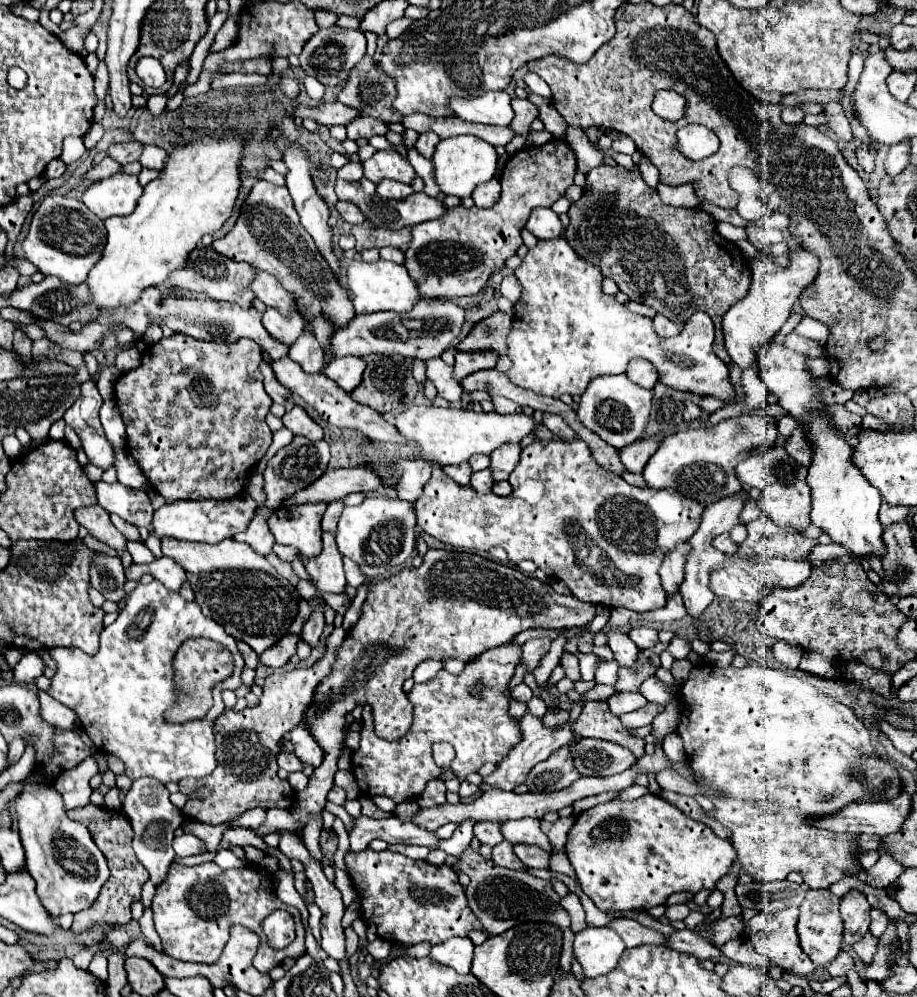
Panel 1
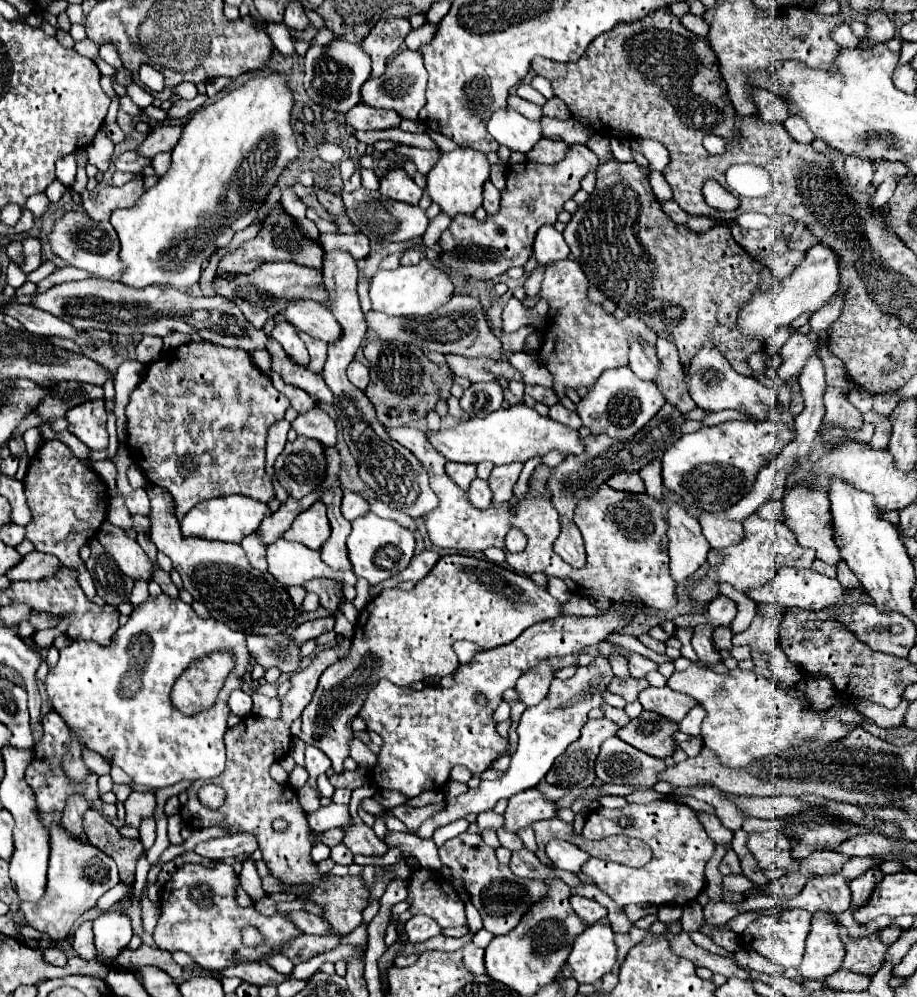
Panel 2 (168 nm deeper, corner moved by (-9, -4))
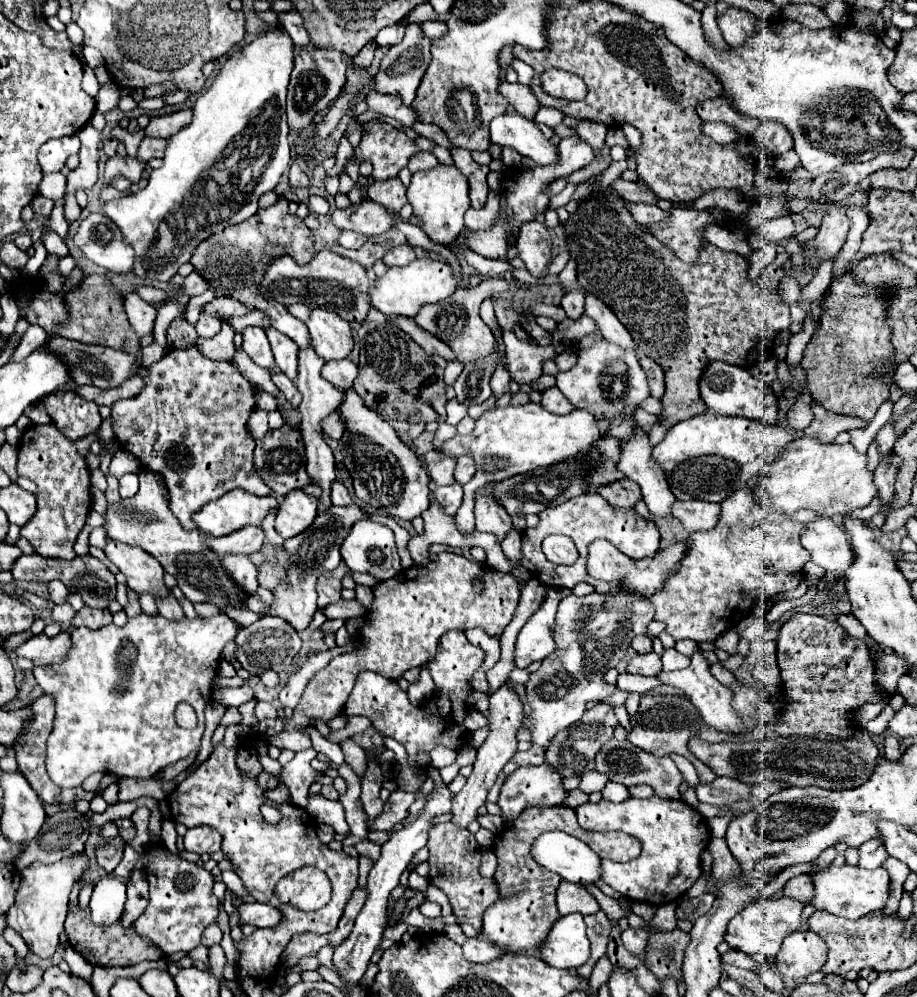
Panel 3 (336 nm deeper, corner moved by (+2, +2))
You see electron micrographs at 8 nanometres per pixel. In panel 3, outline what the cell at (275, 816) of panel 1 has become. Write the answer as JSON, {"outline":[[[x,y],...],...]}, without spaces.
{"outline":[[[210,826],[190,828],[184,836],[184,848],[196,854],[212,854],[220,850],[220,844],[222,844],[222,836]]]}

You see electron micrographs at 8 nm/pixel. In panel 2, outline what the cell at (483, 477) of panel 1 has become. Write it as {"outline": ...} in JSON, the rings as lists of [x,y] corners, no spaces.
{"outline":[[[475,478],[475,480],[471,482],[469,490],[467,490],[467,498],[469,498],[469,502],[471,502],[475,508],[483,510],[483,508],[489,508],[493,494],[491,494],[491,490],[489,490],[489,484],[487,484],[485,480],[479,480],[479,478]]]}

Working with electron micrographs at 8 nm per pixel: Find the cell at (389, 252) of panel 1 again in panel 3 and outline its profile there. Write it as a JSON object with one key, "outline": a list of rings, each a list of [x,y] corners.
{"outline":[[[402,244],[402,246],[394,246],[392,250],[388,250],[382,260],[386,262],[386,266],[404,266],[404,264],[416,260],[416,254],[410,244]]]}

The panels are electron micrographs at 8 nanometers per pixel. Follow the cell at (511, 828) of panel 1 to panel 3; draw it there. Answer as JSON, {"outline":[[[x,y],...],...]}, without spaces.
{"outline":[[[566,832],[542,834],[534,844],[532,856],[540,866],[560,874],[566,882],[592,884],[600,878],[600,856]]]}

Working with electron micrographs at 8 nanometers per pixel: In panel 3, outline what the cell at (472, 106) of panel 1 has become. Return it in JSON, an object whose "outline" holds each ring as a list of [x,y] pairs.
{"outline":[[[504,112],[492,118],[488,128],[492,144],[498,144],[500,148],[510,146],[540,166],[556,162],[556,148],[550,144],[550,140],[544,138],[540,128],[522,114]]]}

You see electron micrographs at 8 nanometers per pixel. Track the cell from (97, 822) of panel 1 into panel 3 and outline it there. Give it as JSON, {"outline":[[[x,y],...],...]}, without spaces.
{"outline":[[[116,836],[110,844],[104,844],[104,846],[98,846],[96,848],[96,858],[98,858],[98,864],[106,870],[106,872],[114,872],[114,868],[122,862],[122,856],[124,856],[124,846],[126,842]]]}

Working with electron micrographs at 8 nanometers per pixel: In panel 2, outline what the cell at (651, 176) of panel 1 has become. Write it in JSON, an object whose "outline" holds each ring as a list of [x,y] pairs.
{"outline":[[[635,138],[631,140],[631,148],[639,154],[643,154],[649,160],[649,170],[659,170],[663,172],[663,168],[669,164],[669,152],[667,148],[657,142],[657,140],[647,140],[647,138]]]}

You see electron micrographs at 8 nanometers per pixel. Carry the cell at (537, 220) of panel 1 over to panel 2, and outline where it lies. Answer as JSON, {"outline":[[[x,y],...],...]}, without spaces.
{"outline":[[[543,226],[539,228],[539,234],[535,236],[533,256],[539,264],[547,266],[551,262],[565,260],[569,256],[569,246],[553,226]]]}

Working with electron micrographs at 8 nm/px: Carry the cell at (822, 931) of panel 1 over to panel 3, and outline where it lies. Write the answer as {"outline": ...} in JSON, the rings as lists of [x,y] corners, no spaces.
{"outline":[[[794,932],[784,940],[780,956],[776,956],[776,968],[782,976],[804,978],[822,970],[828,954],[828,946],[814,932]]]}

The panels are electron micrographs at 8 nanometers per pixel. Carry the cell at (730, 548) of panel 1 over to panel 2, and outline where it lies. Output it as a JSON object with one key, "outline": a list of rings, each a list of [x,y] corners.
{"outline":[[[703,512],[699,516],[699,524],[703,528],[707,542],[713,548],[727,548],[731,544],[741,542],[743,538],[743,526],[739,522],[731,522],[723,512],[719,514]]]}

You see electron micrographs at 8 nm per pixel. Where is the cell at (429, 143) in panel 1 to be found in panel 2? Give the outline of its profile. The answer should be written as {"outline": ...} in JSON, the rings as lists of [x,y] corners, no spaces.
{"outline":[[[397,146],[395,152],[409,156],[421,174],[429,174],[429,170],[435,166],[435,162],[441,156],[437,150],[421,150],[421,148],[409,148],[409,146]]]}

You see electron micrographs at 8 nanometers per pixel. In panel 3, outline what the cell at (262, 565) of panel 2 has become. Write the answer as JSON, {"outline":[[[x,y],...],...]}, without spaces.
{"outline":[[[226,554],[224,558],[224,568],[228,568],[228,572],[232,572],[232,578],[240,584],[244,584],[244,588],[248,588],[248,592],[256,592],[258,588],[258,568],[256,564],[250,560],[250,556],[246,554]]]}

